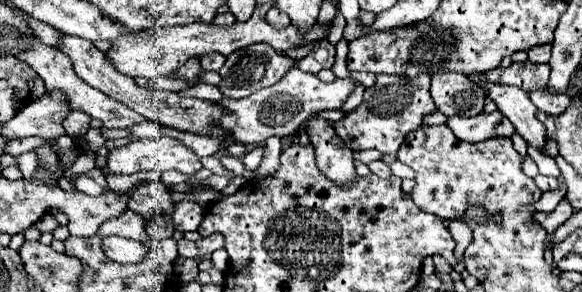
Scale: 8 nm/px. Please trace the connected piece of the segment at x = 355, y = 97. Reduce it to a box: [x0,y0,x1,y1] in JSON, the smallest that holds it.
[342,83,364,112]

